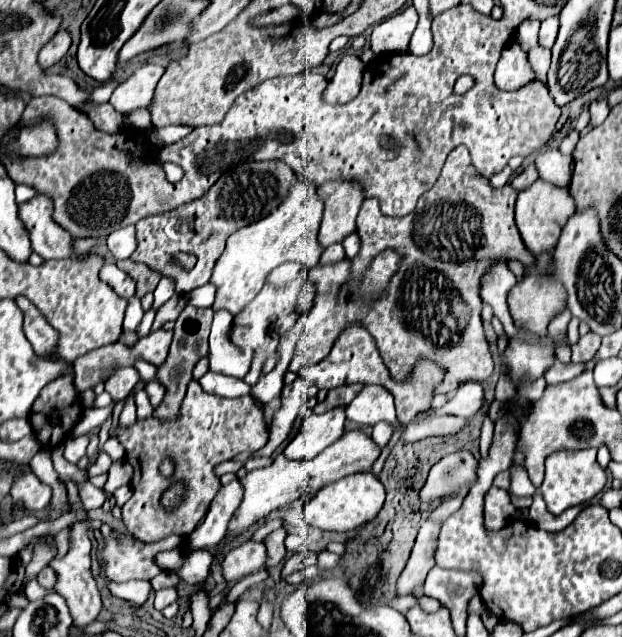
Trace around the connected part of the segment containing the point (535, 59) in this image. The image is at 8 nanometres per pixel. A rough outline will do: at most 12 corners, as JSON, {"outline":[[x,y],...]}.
{"outline":[[536,46],[528,52],[530,64],[538,74],[540,82],[546,82],[550,50]]}

